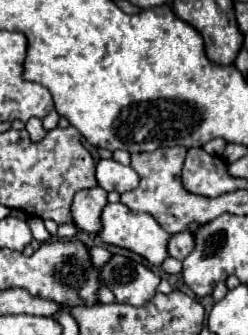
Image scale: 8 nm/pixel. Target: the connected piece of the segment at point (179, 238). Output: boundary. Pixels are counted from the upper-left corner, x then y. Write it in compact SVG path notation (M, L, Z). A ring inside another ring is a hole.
M190 232L172 234L168 240L168 254L176 260L184 260L192 248L194 248L194 236Z

